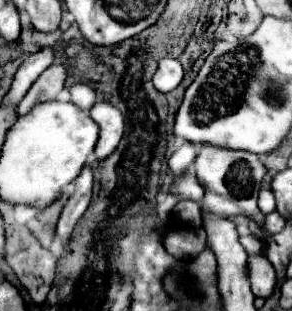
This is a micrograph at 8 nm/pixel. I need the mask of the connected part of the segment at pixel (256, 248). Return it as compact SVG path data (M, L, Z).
M239 237L239 243L245 247L245 251L247 251L249 255L261 253L261 249L263 249L263 243L261 243L257 237Z

